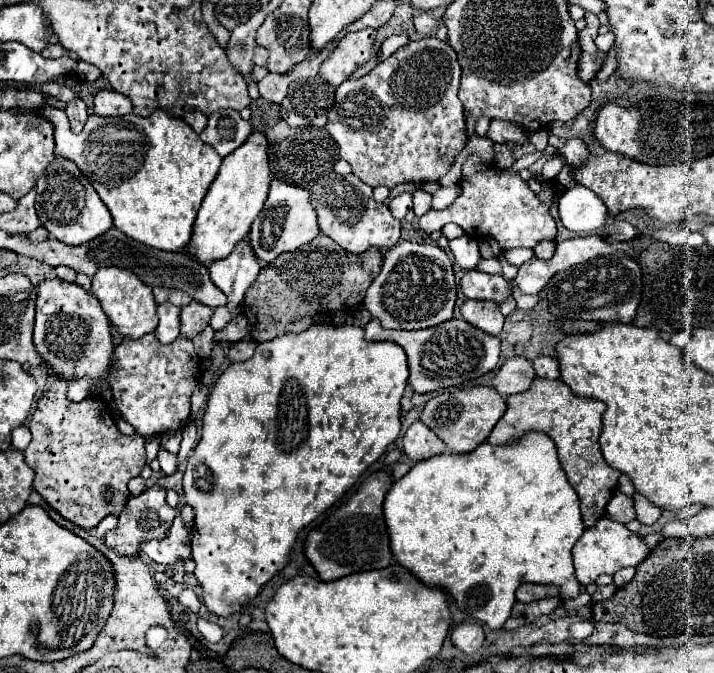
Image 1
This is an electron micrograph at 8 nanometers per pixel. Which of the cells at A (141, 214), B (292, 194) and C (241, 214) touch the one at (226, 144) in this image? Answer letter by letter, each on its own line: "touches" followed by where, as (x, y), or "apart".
A: touches (210, 146)
B: apart
C: touches (238, 146)

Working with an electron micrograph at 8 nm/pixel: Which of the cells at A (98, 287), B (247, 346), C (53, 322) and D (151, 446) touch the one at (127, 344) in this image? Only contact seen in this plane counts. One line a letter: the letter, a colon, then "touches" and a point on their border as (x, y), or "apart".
A: touches (139, 336)
B: apart
C: touches (113, 364)
D: touches (151, 436)

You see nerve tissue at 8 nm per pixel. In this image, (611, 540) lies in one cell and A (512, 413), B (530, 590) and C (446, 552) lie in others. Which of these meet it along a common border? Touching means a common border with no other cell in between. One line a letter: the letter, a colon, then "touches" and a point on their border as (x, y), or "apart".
A: touches (595, 522)
B: apart
C: touches (573, 560)

